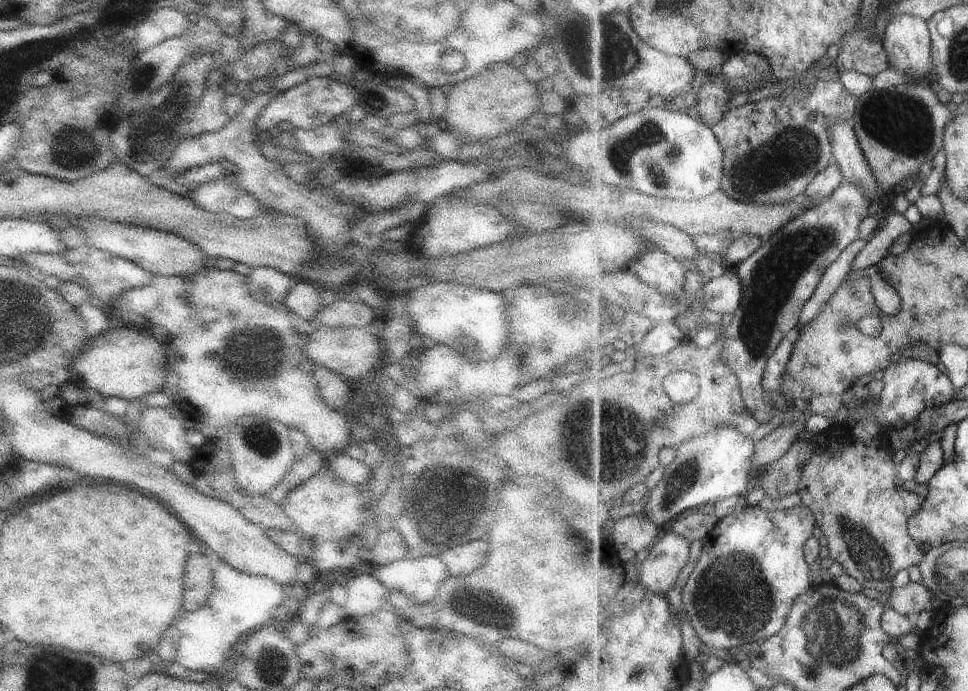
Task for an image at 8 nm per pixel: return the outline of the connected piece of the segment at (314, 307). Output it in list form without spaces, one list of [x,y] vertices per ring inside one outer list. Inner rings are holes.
[[[301,278],[293,281],[291,288],[287,291],[283,304],[292,312],[299,316],[300,321],[308,321],[315,327],[313,317],[327,300],[319,296],[319,288],[307,280]]]

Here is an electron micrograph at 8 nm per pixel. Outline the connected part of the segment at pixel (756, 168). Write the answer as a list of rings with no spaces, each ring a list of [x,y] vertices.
[[[818,81],[806,99],[782,99],[769,96],[760,101],[735,107],[712,129],[724,150],[723,189],[732,199],[762,205],[783,205],[791,202],[808,189],[811,181],[832,164],[832,136],[830,127],[841,121],[852,122],[858,96],[851,94],[839,81]]]

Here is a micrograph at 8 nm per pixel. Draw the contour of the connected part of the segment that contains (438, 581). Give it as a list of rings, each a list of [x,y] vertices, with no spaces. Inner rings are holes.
[[[431,555],[399,559],[378,567],[373,576],[387,592],[399,591],[416,603],[433,601],[439,587],[451,576],[444,562]]]

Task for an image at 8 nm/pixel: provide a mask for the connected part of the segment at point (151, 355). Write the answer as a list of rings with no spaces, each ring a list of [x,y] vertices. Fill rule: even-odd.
[[[124,325],[119,329],[109,329],[94,340],[87,350],[79,353],[78,358],[73,362],[73,378],[81,380],[82,385],[93,388],[106,398],[117,396],[127,400],[141,399],[145,394],[159,391],[165,384],[167,364],[165,362],[165,350],[163,345],[155,340],[147,327]]]

